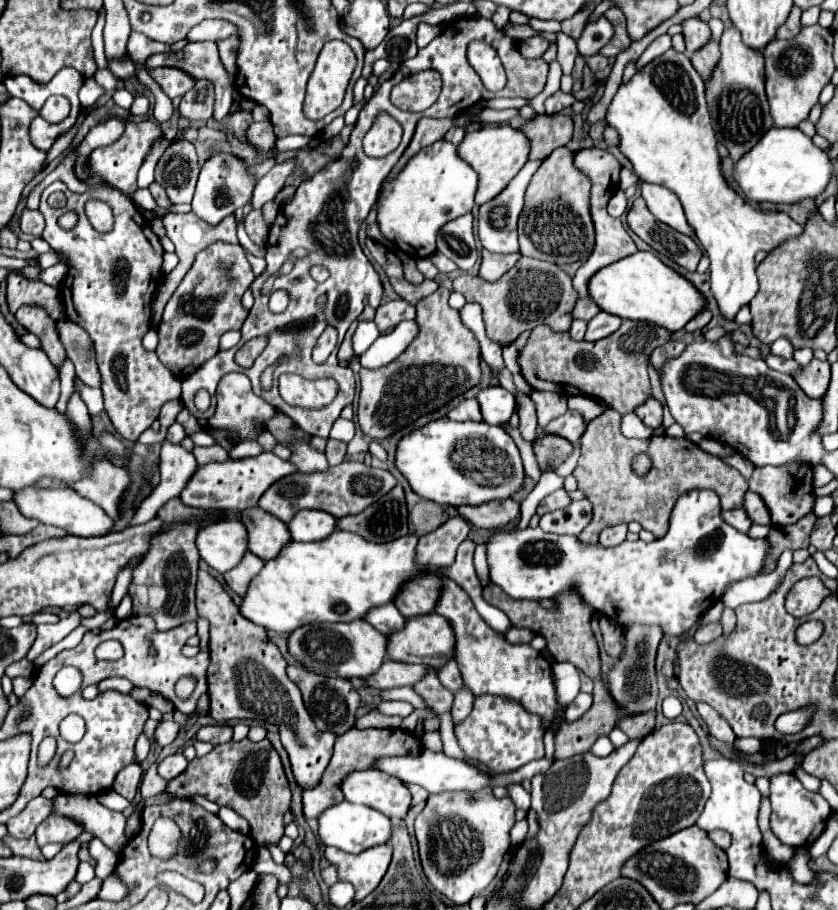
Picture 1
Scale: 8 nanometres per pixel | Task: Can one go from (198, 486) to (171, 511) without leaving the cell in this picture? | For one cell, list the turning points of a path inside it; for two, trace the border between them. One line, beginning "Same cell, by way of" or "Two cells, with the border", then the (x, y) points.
Two cells, with the border (179, 496), (180, 500), (185, 505), (196, 508), (215, 508), (218, 510), (228, 510), (229, 514)

